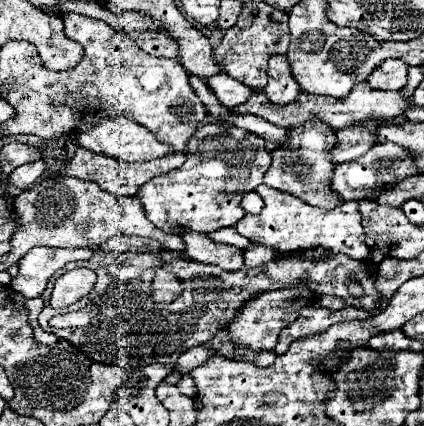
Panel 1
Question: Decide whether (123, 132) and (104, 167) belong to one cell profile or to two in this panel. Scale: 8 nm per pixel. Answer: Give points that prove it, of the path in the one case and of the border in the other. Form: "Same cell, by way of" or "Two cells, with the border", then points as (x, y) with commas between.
Two cells, with the border (79, 147), (84, 147), (86, 150), (96, 154), (105, 154), (120, 160), (124, 164), (149, 162), (175, 154), (177, 151)

